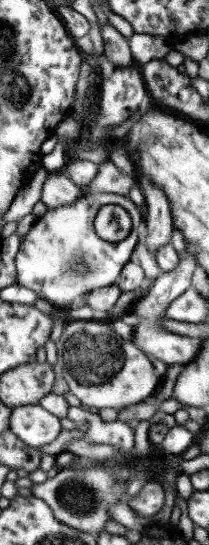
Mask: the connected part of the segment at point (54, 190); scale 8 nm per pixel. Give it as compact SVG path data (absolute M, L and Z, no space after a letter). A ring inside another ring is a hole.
M49 172L40 189L40 200L49 209L75 202L82 193L80 186L75 185L65 172Z

